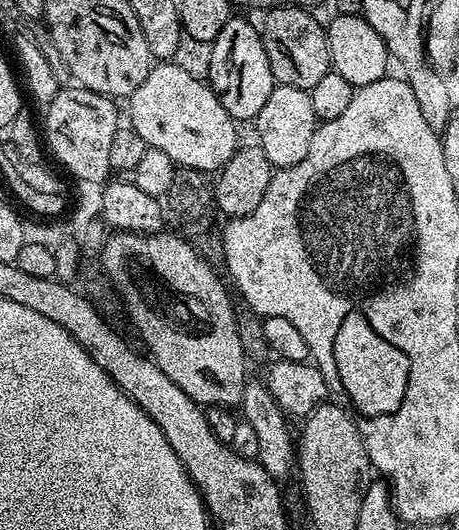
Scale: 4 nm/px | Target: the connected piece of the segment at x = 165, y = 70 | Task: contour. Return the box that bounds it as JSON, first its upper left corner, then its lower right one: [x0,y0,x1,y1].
[126,63,238,171]

